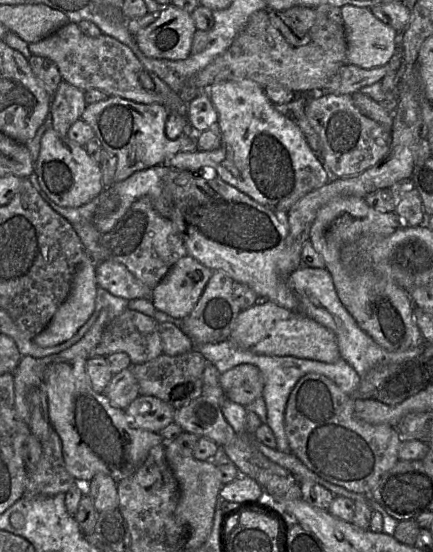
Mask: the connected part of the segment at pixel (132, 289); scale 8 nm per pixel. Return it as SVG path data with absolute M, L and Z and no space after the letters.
M105 260L96 267L96 282L112 295L127 300L151 299L152 289L138 280L123 264Z

